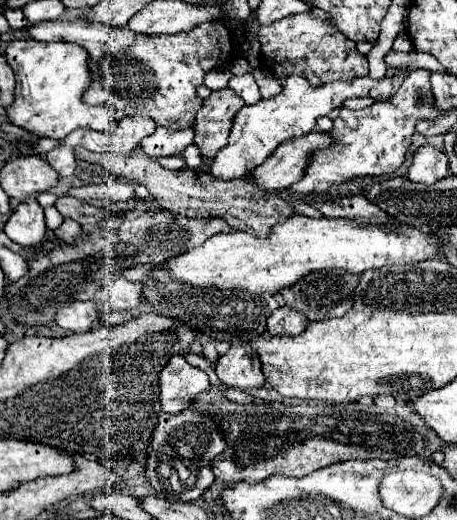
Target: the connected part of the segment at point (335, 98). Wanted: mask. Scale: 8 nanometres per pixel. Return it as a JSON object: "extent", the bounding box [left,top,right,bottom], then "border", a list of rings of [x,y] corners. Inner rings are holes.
{"extent":[208,76,392,180],"border":[[[290,76],[290,78],[282,80],[282,86],[284,86],[282,94],[268,98],[268,100],[260,100],[254,106],[244,106],[236,114],[234,126],[232,126],[230,136],[228,136],[228,144],[214,156],[210,170],[208,170],[216,180],[234,180],[234,178],[242,178],[244,174],[252,172],[282,142],[310,134],[320,116],[326,116],[330,110],[342,106],[342,102],[348,98],[370,96],[376,100],[388,100],[392,94],[390,78],[374,82],[368,76],[356,78],[354,82],[330,82],[322,88],[312,88],[312,86],[308,86],[308,82],[304,78]]]}

